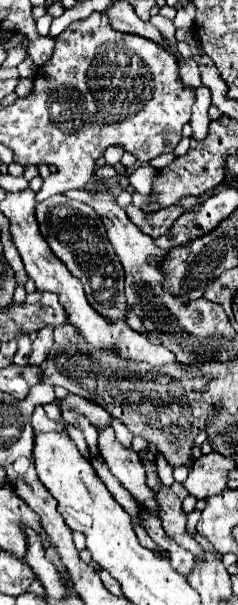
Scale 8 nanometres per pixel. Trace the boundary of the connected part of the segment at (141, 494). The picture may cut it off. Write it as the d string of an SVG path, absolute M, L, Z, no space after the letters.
M103 428L97 434L99 454L109 466L111 474L119 478L119 482L135 496L135 500L145 506L149 512L157 514L157 502L153 492L145 486L145 470L133 448L125 448L117 438L113 428Z

